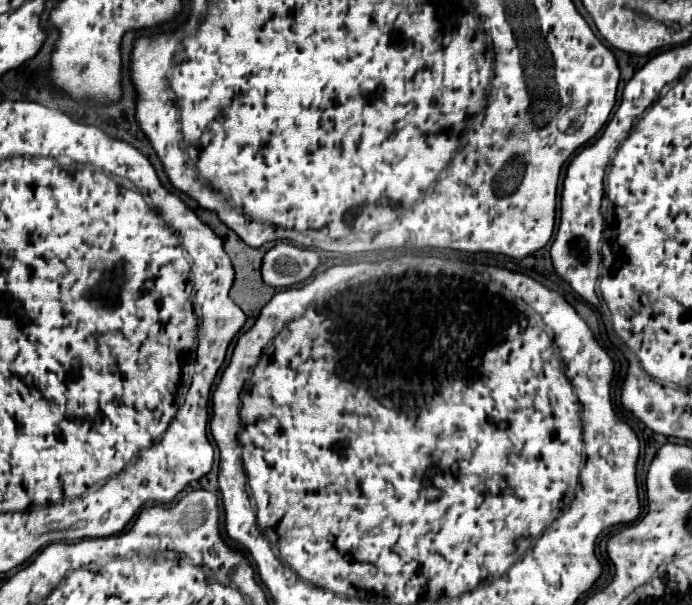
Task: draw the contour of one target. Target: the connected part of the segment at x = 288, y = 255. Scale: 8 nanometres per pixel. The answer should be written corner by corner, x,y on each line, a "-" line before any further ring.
277,242
263,258
261,274
273,288
293,288
305,282
321,266
319,252
311,248

